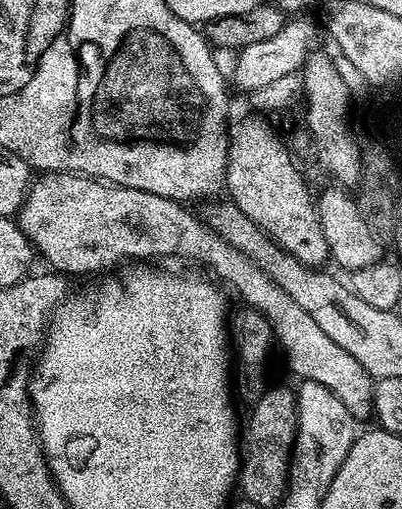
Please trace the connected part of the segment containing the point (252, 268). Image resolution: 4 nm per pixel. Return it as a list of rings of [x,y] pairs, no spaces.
[[[48,172],[39,175],[31,183],[30,189],[26,191],[26,201],[16,213],[16,221],[30,240],[33,251],[39,257],[42,255],[54,267],[51,269],[55,273],[65,274],[67,277],[86,276],[89,272],[105,273],[107,270],[117,269],[123,262],[158,262],[154,260],[166,259],[195,260],[196,263],[203,264],[215,281],[221,282],[231,293],[234,291],[243,300],[241,303],[245,307],[255,308],[257,312],[266,315],[266,321],[273,326],[277,347],[286,355],[286,364],[298,375],[299,381],[311,380],[320,382],[320,386],[328,386],[328,390],[332,390],[332,394],[336,394],[336,398],[340,398],[340,402],[348,406],[348,414],[352,414],[355,421],[369,421],[374,415],[375,379],[368,370],[339,343],[332,342],[332,338],[309,317],[308,312],[301,309],[272,277],[264,274],[264,270],[260,270],[260,266],[256,266],[252,258],[236,250],[236,246],[224,242],[224,238],[217,236],[213,228],[199,217],[198,221],[186,208],[189,207],[185,203],[172,198],[160,198],[160,194],[122,188],[118,184],[96,180],[93,176],[79,176],[77,172]]]

